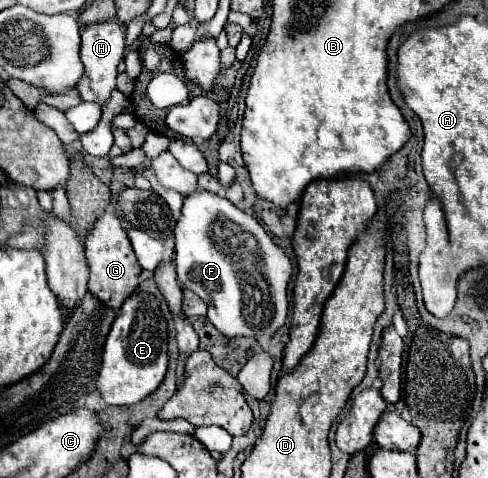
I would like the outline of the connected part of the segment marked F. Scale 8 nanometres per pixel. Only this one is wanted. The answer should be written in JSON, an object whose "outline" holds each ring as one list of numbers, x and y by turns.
{"outline":[[195,191,185,197,181,217,175,223,175,263,177,279,207,303,207,319,225,337,271,339,287,319,287,283,291,277,291,261,285,251,273,243,263,225,245,211,237,209,229,199,211,191]]}

